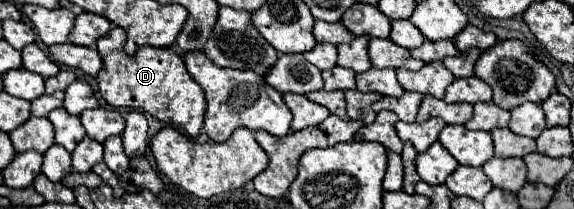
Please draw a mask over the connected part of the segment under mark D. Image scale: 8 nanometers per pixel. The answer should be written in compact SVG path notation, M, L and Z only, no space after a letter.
M114 26L96 42L102 56L102 68L96 76L102 98L116 108L140 108L166 124L182 126L190 138L196 138L204 122L206 100L200 84L188 74L182 56L172 48L154 46L142 46L134 56L128 56L124 54L124 36L124 30Z

